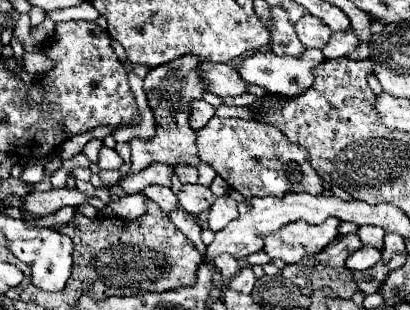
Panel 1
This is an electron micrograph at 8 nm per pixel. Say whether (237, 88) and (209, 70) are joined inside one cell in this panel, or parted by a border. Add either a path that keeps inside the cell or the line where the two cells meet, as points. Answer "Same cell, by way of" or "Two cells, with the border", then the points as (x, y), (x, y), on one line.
Same cell, by way of (223, 82)

